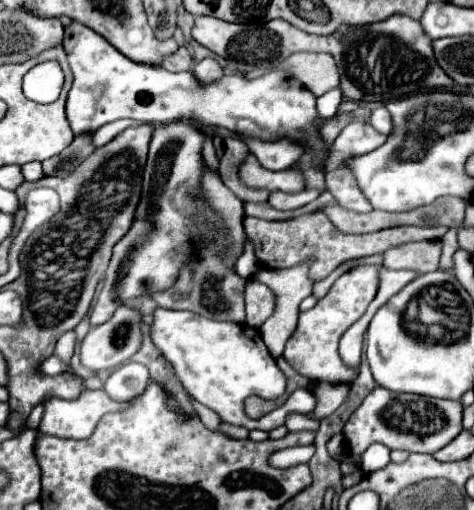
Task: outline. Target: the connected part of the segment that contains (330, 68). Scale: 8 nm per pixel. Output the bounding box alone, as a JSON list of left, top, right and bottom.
[280,54,338,96]

